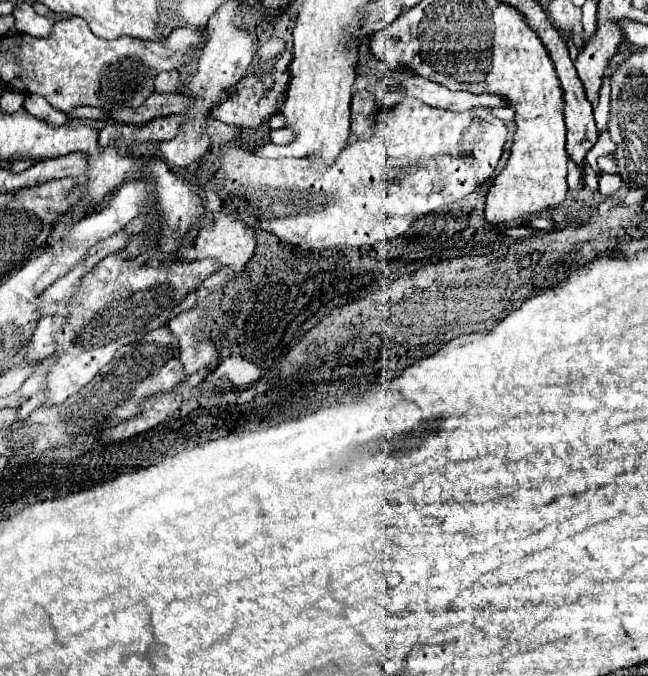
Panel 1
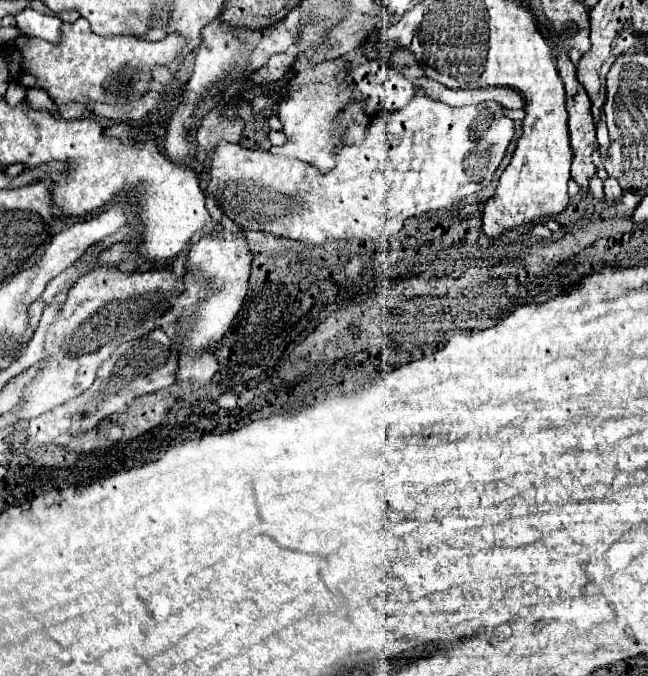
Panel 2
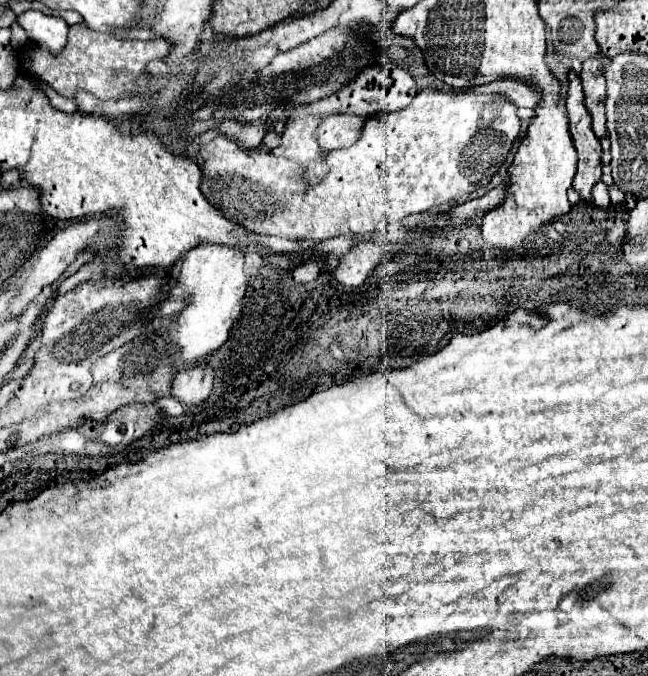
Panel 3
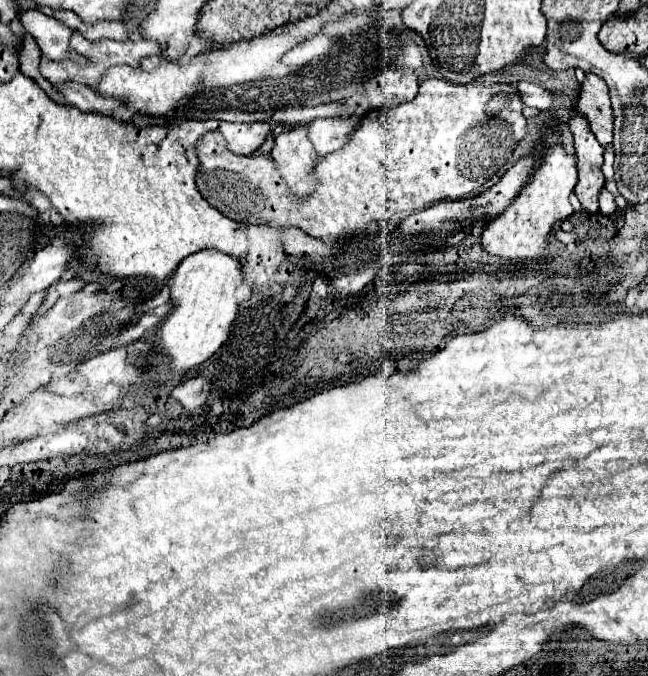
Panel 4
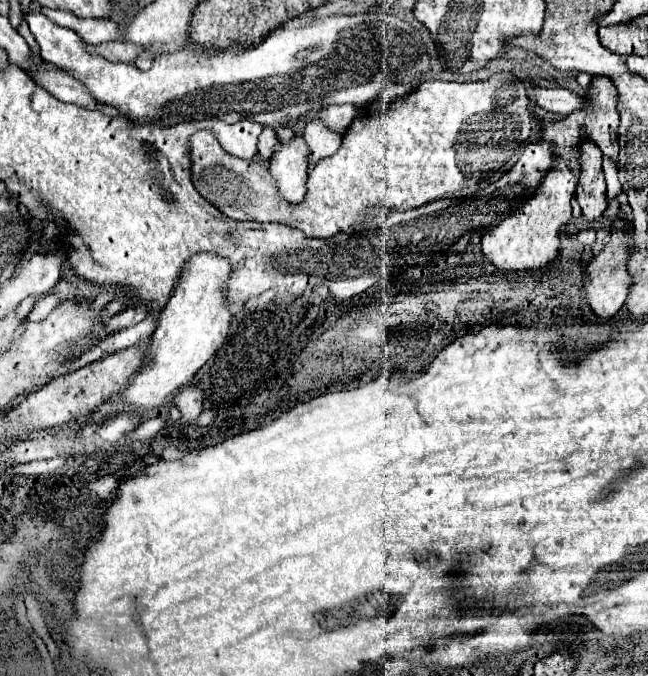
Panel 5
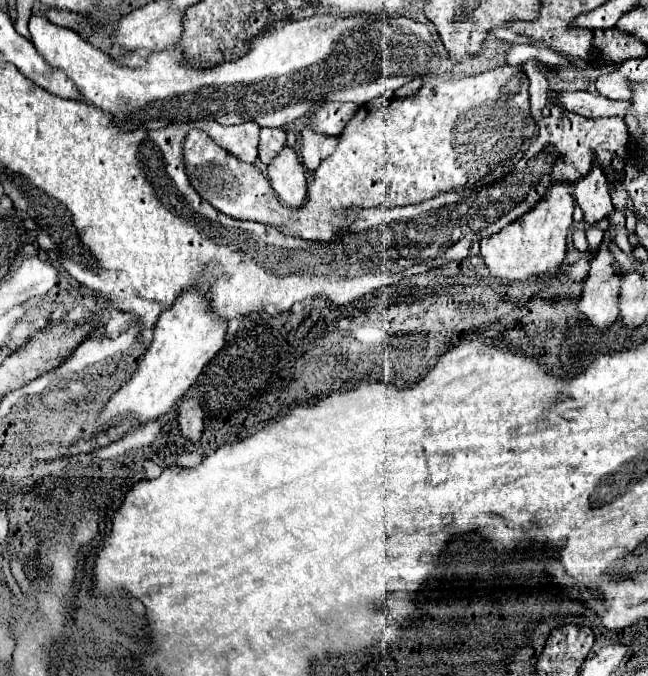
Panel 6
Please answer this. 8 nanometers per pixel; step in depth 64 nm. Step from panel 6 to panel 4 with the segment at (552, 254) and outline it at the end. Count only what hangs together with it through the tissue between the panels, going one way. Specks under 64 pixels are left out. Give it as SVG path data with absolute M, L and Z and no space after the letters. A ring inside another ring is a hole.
M562 144L548 146L542 164L538 166L530 182L522 188L514 204L484 226L482 232L484 250L504 260L538 260L540 256L544 256L554 226L570 218L570 214L574 214L568 198L574 192L576 182L578 182L576 158L570 154L570 150L566 150Z

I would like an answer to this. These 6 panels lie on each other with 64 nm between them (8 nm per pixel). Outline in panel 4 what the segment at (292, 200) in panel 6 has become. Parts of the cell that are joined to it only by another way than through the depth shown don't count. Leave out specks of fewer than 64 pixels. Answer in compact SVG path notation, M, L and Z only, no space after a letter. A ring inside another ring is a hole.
M296 126L290 132L280 134L270 156L274 158L290 194L294 198L306 198L310 194L308 174L318 162L314 146L310 146L306 136L306 126Z

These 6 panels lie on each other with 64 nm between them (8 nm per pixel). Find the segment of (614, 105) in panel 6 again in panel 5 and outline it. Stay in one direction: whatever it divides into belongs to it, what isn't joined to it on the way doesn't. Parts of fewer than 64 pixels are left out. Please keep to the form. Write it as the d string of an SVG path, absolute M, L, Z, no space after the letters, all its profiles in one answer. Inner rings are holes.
M528 86L528 98L536 102L540 108L546 108L562 116L584 108L584 104L588 102L582 94L576 92L550 92L550 88L546 90L546 88L532 88L532 86Z

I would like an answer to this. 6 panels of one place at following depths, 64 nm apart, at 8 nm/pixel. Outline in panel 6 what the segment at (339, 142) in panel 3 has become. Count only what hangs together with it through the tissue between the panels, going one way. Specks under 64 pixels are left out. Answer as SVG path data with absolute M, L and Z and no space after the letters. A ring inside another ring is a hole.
M304 128L304 160L302 160L302 164L308 170L316 170L322 162L322 154L332 152L334 148L336 148L334 136L316 134L310 128Z

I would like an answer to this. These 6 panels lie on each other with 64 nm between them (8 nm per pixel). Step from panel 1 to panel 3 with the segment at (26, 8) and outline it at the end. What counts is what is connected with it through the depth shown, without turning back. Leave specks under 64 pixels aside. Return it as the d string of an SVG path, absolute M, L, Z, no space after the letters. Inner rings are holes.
M28 10L18 16L18 24L26 30L32 42L44 46L50 54L60 54L66 46L68 24L58 16L46 16L38 10Z

